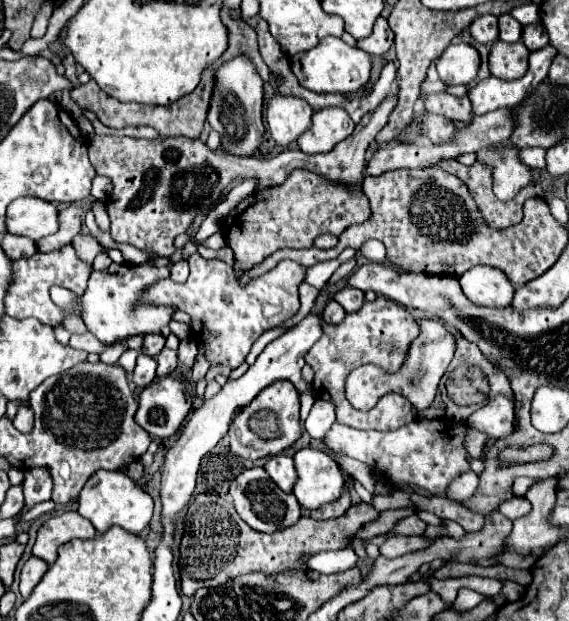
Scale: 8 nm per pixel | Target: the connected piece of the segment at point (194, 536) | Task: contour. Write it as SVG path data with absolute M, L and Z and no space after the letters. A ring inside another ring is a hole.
M201 492L189 500L183 518L183 538L179 544L179 572L181 572L181 590L185 596L193 596L199 588L213 588L235 576L249 572L275 574L287 568L301 568L299 556L303 552L321 552L321 550L339 550L347 546L347 536L355 534L363 524L373 522L379 512L365 504L353 504L343 516L331 520L313 520L309 516L299 518L297 524L277 530L273 534L261 534L249 528L233 508L229 498L223 498L215 492Z

